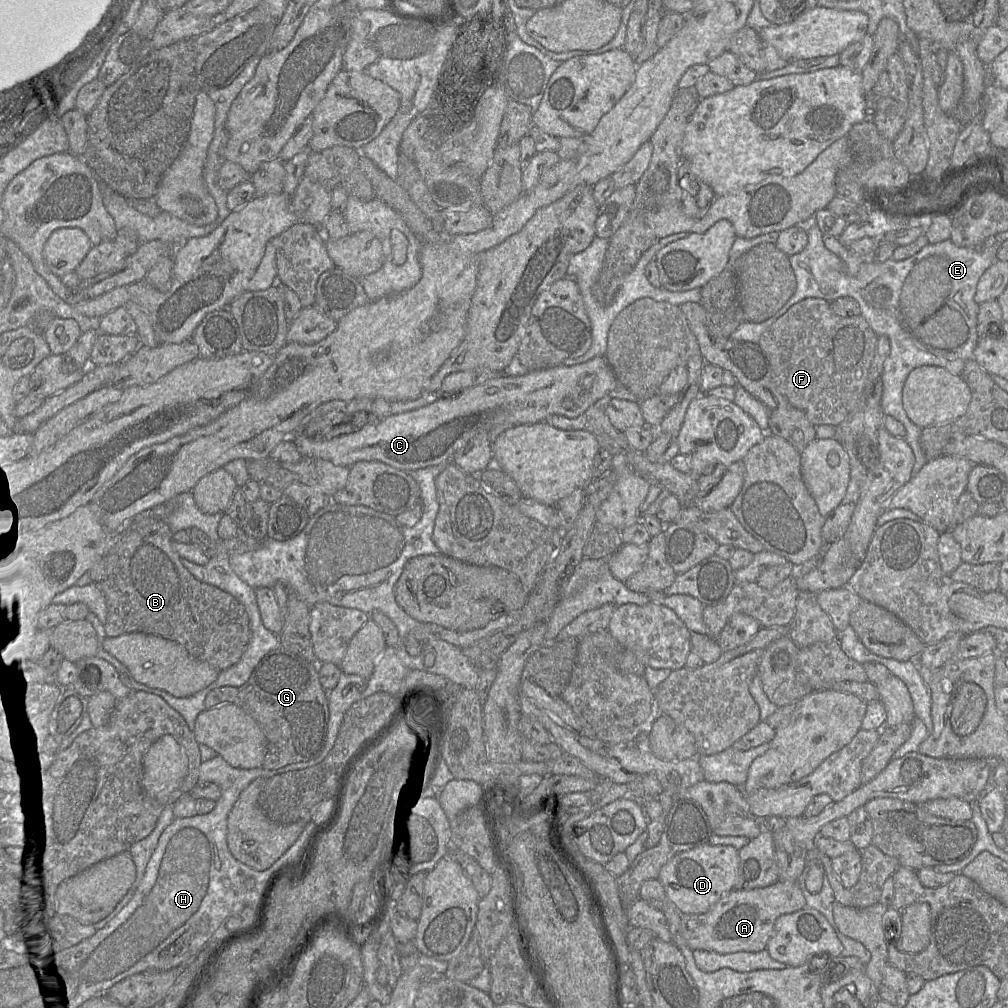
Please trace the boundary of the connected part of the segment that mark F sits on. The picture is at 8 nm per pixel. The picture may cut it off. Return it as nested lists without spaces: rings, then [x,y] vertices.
[[[806,298],[791,306],[760,337],[758,345],[771,365],[777,389],[814,425],[838,426],[862,399],[868,372],[873,361],[878,336],[860,316],[840,317],[831,310],[830,302]]]

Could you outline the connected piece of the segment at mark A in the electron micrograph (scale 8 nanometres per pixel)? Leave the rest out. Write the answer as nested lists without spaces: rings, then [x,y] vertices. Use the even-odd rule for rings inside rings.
[[[778,880],[764,888],[734,889],[723,896],[704,914],[681,914],[681,935],[691,950],[708,950],[721,954],[740,951],[758,952],[766,949],[773,933],[774,923],[779,916],[799,911],[805,907],[806,900],[798,882]]]

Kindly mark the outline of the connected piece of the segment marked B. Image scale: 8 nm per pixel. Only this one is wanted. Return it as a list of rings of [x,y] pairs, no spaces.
[[[142,516],[128,526],[115,547],[102,558],[104,578],[97,583],[106,599],[106,636],[113,638],[129,633],[158,635],[179,643],[193,658],[207,662],[219,671],[225,670],[240,660],[250,640],[248,614],[231,594],[196,579],[180,558],[172,546],[172,532],[161,518]]]

